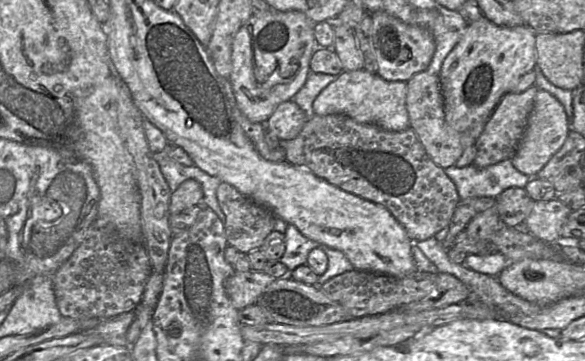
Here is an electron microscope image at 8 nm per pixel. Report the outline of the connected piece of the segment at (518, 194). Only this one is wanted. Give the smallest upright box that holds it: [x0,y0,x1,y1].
[495,187,534,227]

